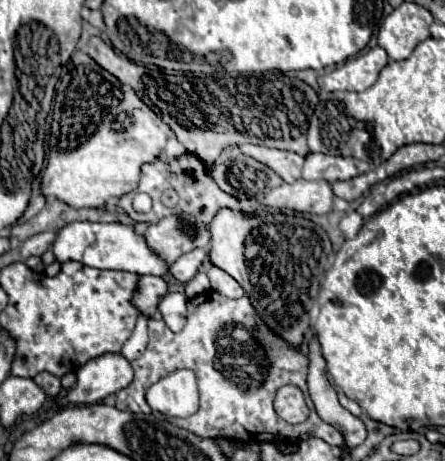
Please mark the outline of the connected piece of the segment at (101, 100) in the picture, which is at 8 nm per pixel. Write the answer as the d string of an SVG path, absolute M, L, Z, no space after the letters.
M75 51L67 65L63 79L57 85L57 97L53 103L53 123L49 139L49 163L45 169L41 191L43 195L55 195L71 207L103 207L109 199L121 197L133 191L139 183L139 173L145 163L153 163L161 155L167 139L173 135L171 127L155 115L131 87L123 87L117 77L99 67L87 53Z

